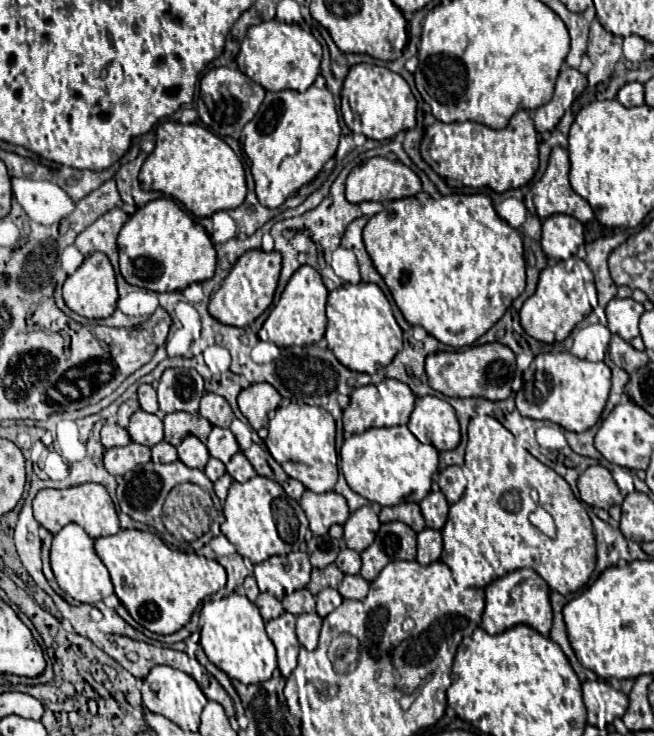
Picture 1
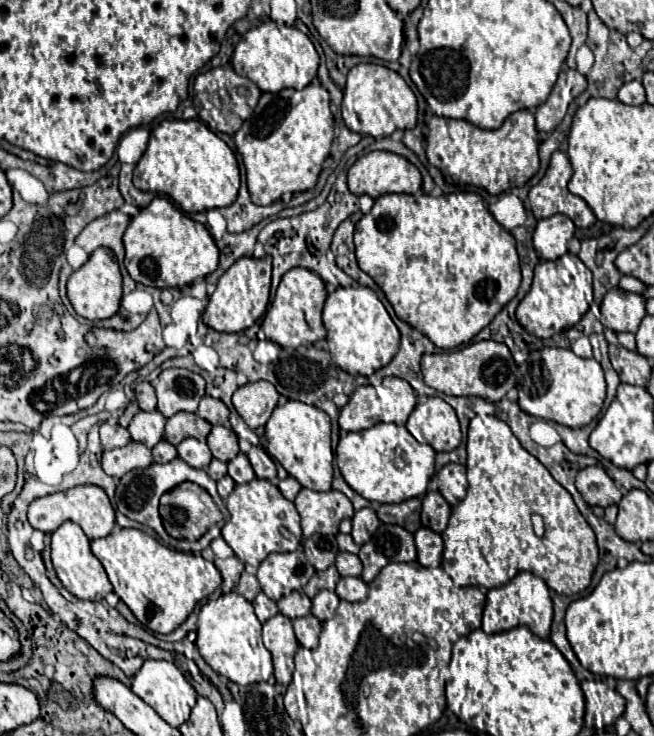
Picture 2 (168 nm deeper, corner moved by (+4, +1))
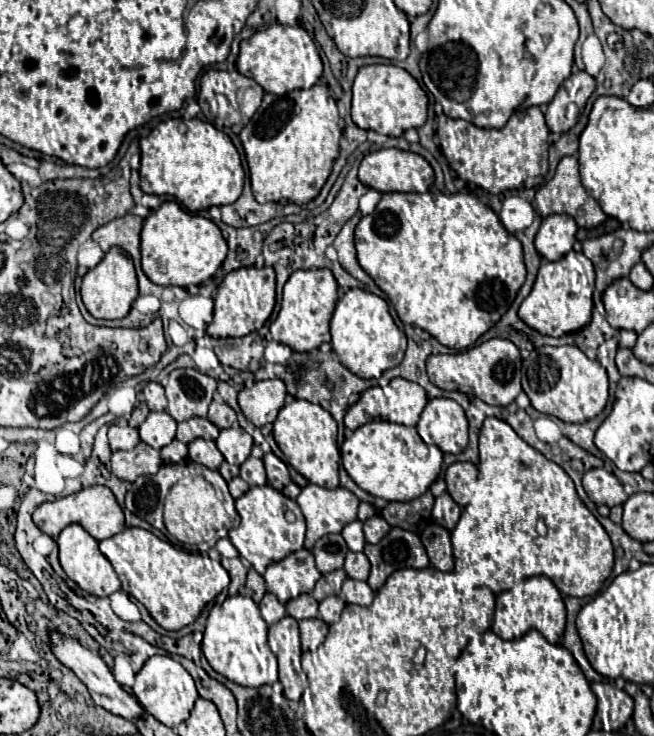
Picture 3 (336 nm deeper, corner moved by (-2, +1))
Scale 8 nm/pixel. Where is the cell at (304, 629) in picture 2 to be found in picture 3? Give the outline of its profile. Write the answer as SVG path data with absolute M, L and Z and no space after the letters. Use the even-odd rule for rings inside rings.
M306 619L299 621L300 639L302 639L302 651L306 649L318 649L324 641L324 635L328 633L328 625L322 619Z

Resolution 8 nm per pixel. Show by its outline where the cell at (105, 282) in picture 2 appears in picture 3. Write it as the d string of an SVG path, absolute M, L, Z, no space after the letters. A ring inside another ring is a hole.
M112 247L104 255L104 259L82 277L80 297L86 305L86 309L90 311L90 315L94 315L96 319L122 319L122 317L126 317L134 299L138 297L138 279L136 279L134 263L130 261L130 257L126 257L126 253L122 253L122 249Z

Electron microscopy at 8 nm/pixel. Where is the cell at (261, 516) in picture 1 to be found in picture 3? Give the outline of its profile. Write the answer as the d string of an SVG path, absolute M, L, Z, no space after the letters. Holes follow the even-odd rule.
M272 485L250 487L242 497L236 499L236 511L240 515L240 527L232 529L228 539L238 549L240 557L244 557L260 575L272 561L280 561L304 547L306 525L298 503Z

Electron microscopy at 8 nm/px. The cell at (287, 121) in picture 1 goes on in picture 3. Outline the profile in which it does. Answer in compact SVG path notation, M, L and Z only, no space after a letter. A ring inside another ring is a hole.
M314 85L308 91L292 91L286 97L264 95L258 111L240 131L252 193L258 203L288 199L304 205L320 193L340 149L342 129L338 127L338 119L336 101L324 85Z

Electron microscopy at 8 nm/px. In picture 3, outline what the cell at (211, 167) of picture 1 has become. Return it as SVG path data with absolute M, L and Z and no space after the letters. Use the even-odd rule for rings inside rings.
M168 119L162 121L148 137L140 141L140 187L144 193L154 195L170 195L176 201L180 201L188 211L202 211L212 205L230 205L234 203L244 187L244 169L238 155L238 149L230 141L230 137L222 131L218 131L208 121L200 119L188 119L186 131L182 133L180 127L182 119Z

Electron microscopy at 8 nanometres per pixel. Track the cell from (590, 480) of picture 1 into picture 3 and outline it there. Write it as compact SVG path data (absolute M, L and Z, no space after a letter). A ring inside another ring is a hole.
M590 469L582 477L582 485L586 495L596 503L596 505L622 505L628 495L622 489L622 483L614 477L614 473L602 469Z

